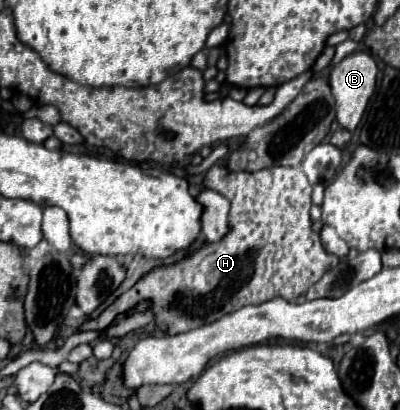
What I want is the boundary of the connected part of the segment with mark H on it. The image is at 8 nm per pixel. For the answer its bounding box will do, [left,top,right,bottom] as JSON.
[81,165,339,335]

